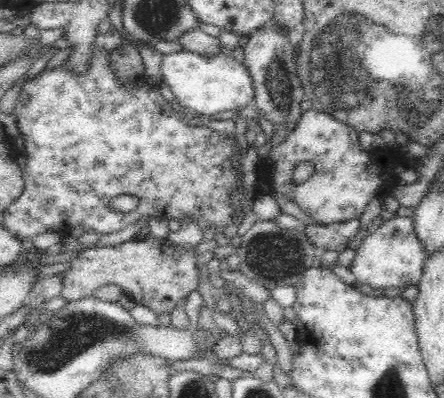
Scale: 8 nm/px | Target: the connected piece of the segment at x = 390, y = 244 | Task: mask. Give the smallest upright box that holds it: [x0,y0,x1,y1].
[348,215,425,289]

